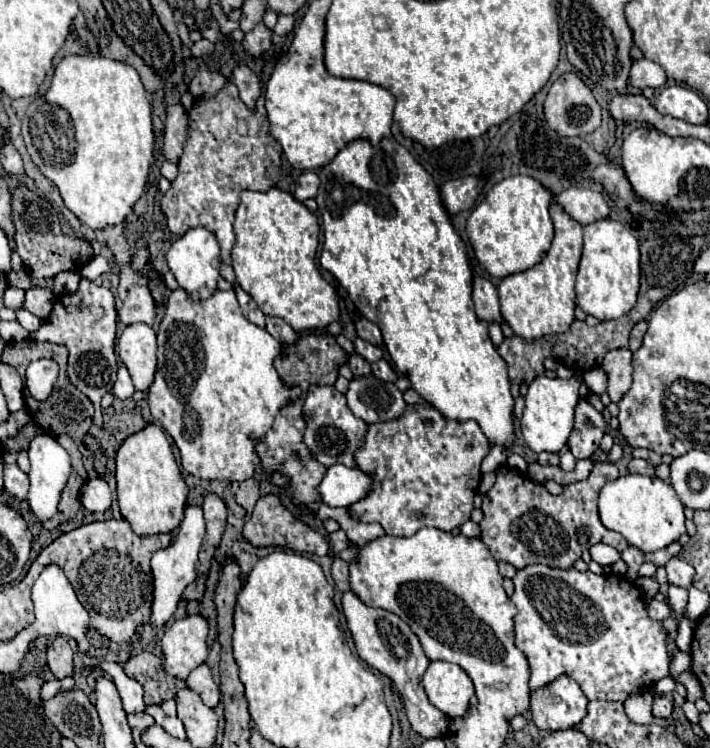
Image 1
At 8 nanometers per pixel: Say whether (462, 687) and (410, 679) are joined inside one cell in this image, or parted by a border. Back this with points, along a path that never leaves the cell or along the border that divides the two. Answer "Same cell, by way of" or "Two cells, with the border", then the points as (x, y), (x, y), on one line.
Two cells, with the border (431, 661), (422, 676), (422, 686), (428, 700), (451, 719)

